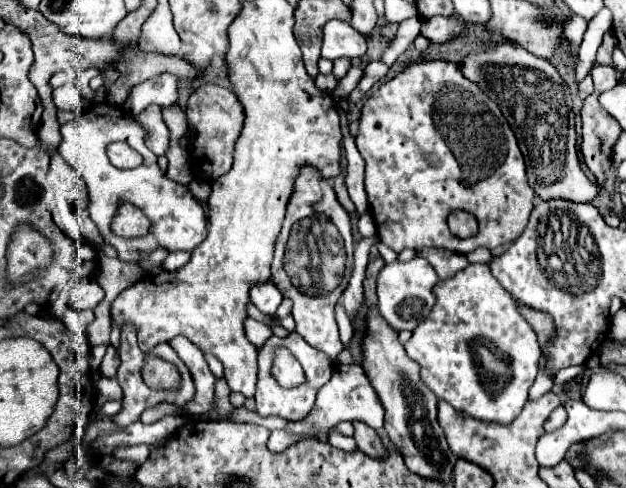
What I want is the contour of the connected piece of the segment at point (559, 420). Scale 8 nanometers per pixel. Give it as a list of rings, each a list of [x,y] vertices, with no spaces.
[[[561,405],[561,407],[555,409],[555,413],[551,415],[551,419],[545,423],[545,431],[557,431],[557,427],[565,425],[565,419],[567,419],[567,413],[565,413],[565,409]]]

